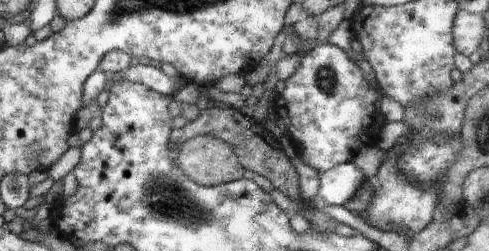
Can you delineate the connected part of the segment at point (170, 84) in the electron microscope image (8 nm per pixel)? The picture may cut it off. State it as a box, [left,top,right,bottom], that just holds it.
[122,64,185,95]

